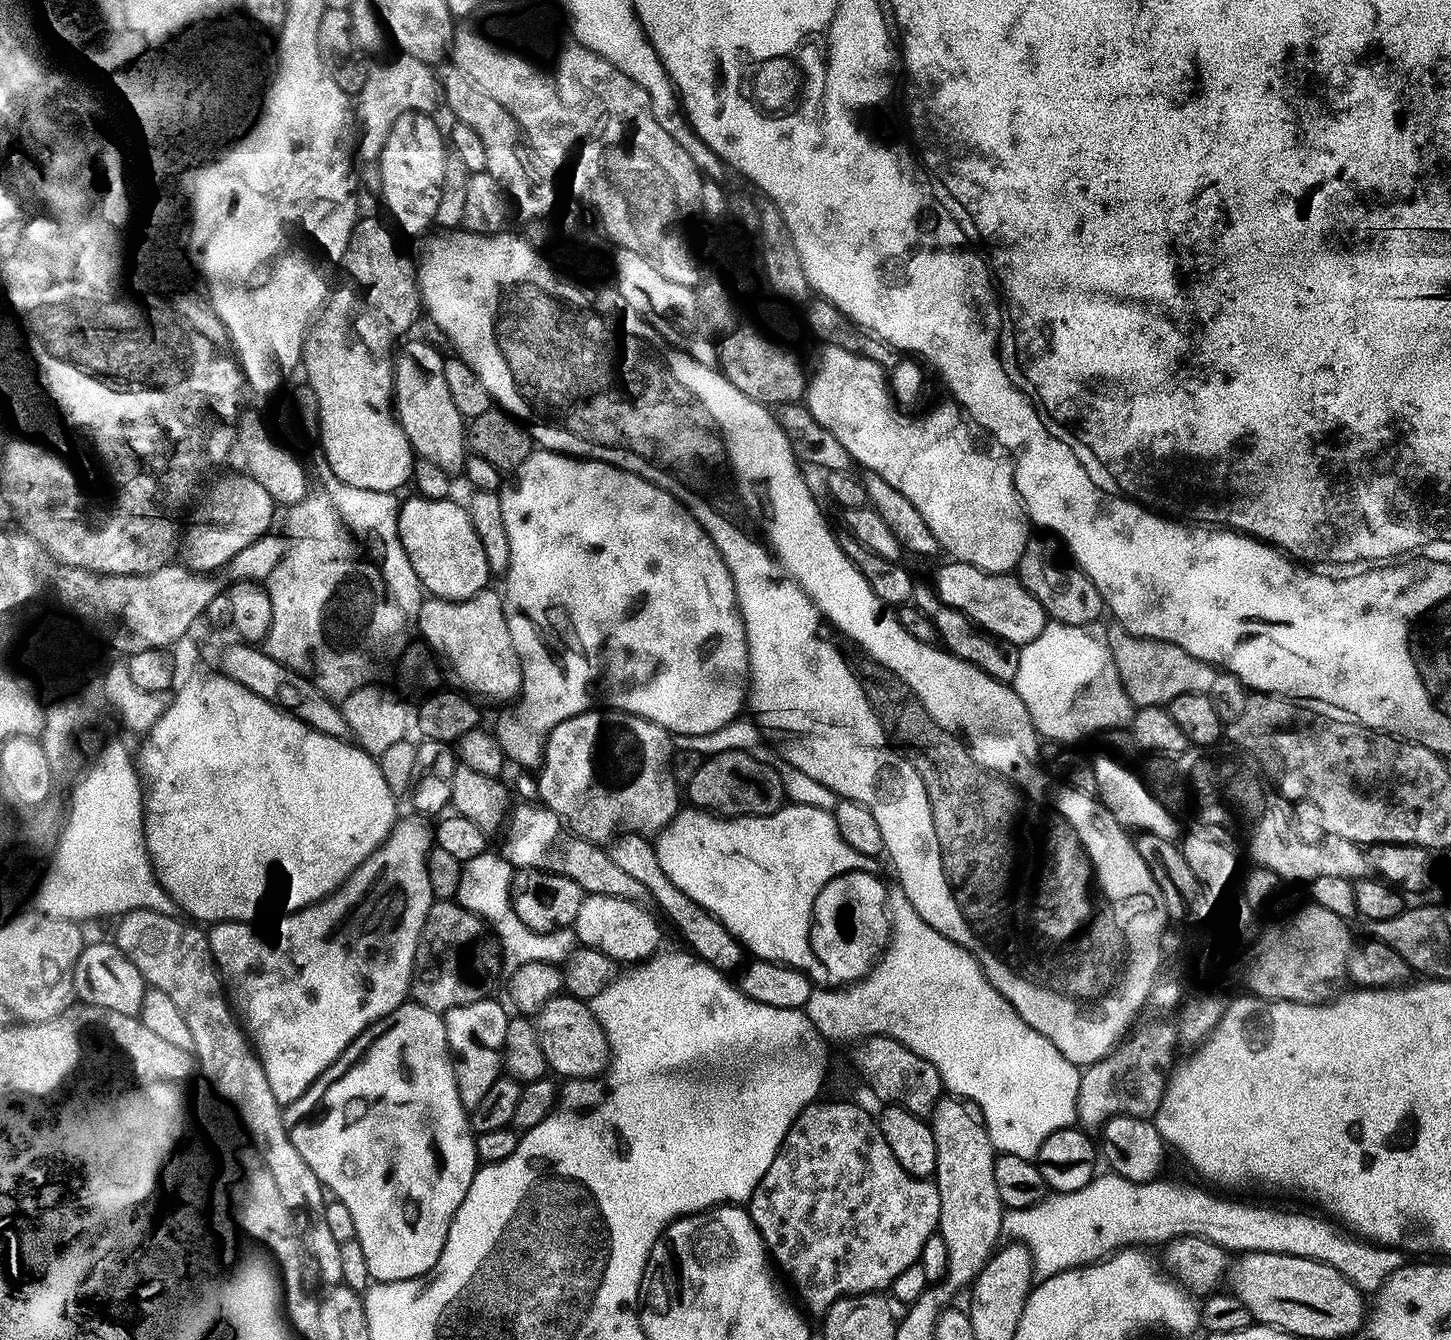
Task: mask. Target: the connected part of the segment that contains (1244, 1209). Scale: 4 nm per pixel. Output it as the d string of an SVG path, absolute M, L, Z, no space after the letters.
M1115 1174L1107 1175L1093 1175L1092 1181L1086 1186L1073 1192L1048 1194L1052 1196L1046 1197L1045 1200L1037 1199L1028 1208L1009 1208L1005 1211L1003 1235L1028 1248L1037 1277L1047 1278L1071 1268L1094 1264L1125 1246L1160 1246L1179 1236L1206 1238L1206 1242L1214 1242L1214 1246L1223 1248L1229 1254L1265 1252L1322 1261L1338 1270L1357 1289L1366 1294L1379 1291L1390 1274L1404 1264L1404 1256L1399 1249L1373 1245L1350 1236L1344 1238L1328 1224L1330 1222L1327 1219L1324 1221L1308 1214L1279 1212L1276 1208L1259 1208L1256 1204L1239 1204L1238 1201L1227 1200L1224 1196L1211 1196L1210 1193L1203 1192L1192 1184L1175 1184L1172 1180L1164 1180L1165 1178L1150 1180L1147 1184L1135 1184Z

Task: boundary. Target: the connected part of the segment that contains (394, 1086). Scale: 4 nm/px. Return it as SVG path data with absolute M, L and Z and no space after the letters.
M405 1002L398 1005L392 1013L382 1017L381 1020L374 1021L366 1031L358 1034L349 1042L348 1047L337 1058L336 1063L331 1064L316 1079L314 1090L307 1093L306 1100L312 1104L316 1104L320 1100L321 1112L317 1116L310 1117L309 1120L298 1121L293 1128L291 1125L292 1145L294 1150L298 1150L298 1154L302 1154L306 1166L310 1166L310 1170L319 1178L321 1185L335 1199L341 1200L346 1206L356 1231L354 1239L361 1244L362 1254L365 1255L369 1277L376 1282L414 1280L427 1277L435 1268L438 1258L442 1254L452 1218L464 1200L464 1196L468 1192L468 1184L472 1181L478 1167L474 1132L473 1129L468 1129L469 1113L458 1098L456 1074L452 1069L452 1061L448 1054L448 1043L444 1034L444 1021L441 1013L426 1010L422 1005L415 1002Z

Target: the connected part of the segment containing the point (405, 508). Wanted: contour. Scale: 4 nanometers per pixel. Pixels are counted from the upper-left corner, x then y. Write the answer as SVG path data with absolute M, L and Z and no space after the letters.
M412 494L408 501L400 504L398 514L398 534L406 558L420 579L421 589L437 600L474 598L474 594L490 584L486 554L482 554L482 542L478 542L478 534L474 534L467 507L454 501L452 498L428 500Z

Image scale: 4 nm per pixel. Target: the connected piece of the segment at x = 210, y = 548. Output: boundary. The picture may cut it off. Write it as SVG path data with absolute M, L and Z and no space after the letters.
M247 474L224 476L212 484L212 489L204 496L204 501L192 516L192 525L182 532L183 563L193 572L211 574L223 564L228 564L238 550L265 535L272 524L274 505L266 489L258 486L254 478Z

